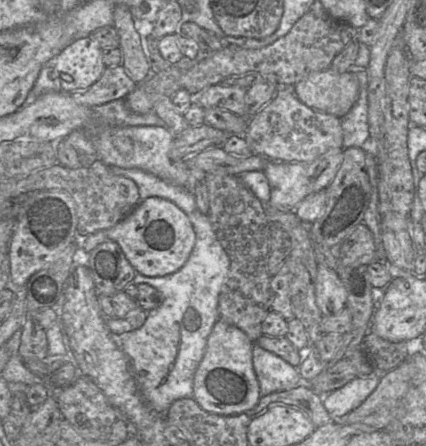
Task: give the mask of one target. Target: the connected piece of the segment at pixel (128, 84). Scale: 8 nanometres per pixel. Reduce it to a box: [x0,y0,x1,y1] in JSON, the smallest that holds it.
[70,65,136,107]

